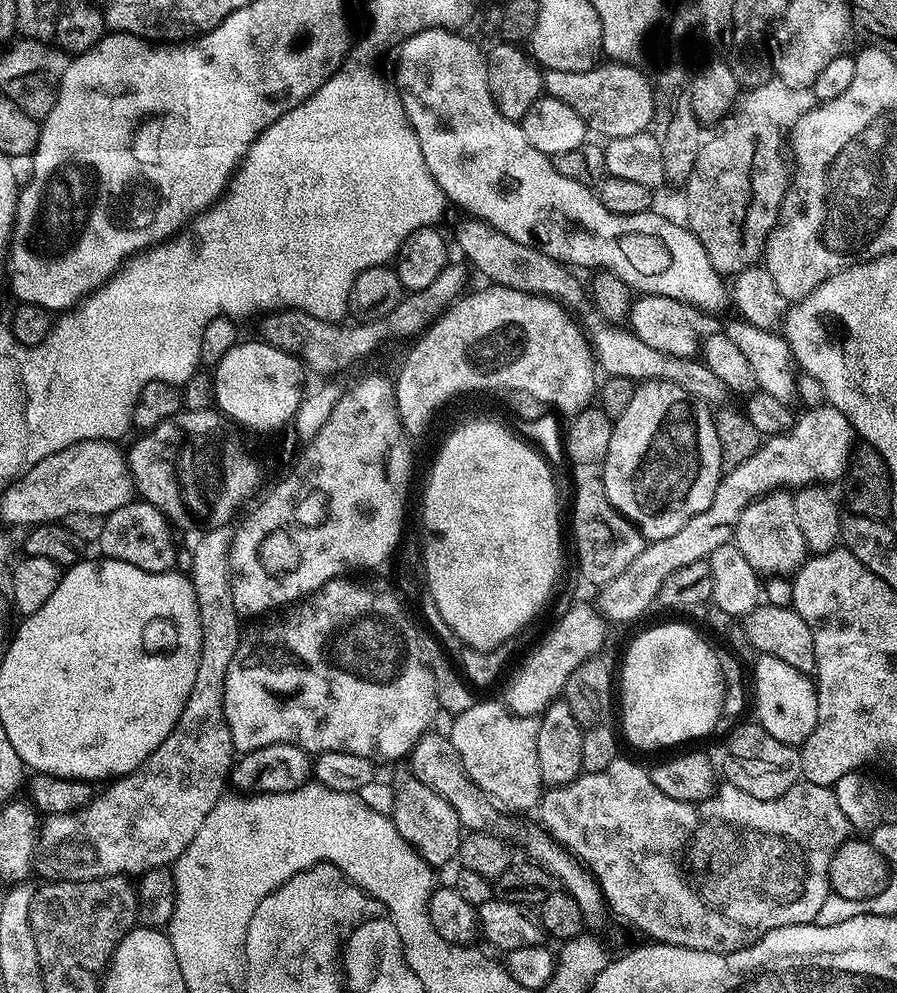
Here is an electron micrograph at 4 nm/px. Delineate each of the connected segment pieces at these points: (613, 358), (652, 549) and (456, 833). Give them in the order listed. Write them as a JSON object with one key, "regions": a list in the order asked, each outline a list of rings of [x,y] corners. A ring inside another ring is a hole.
{"regions":[[[[603,322],[597,323],[597,325],[597,328],[590,332],[590,343],[601,373],[630,378],[633,382],[645,380],[674,382],[674,386],[682,386],[682,390],[686,390],[689,396],[709,406],[724,406],[729,403],[730,393],[726,382],[722,382],[722,378],[717,378],[714,370],[706,367],[703,359],[691,356],[686,358],[671,356],[665,352],[654,350],[651,346],[646,346],[646,342],[642,342],[625,327]]],[[[824,403],[820,408],[801,411],[788,433],[767,437],[759,450],[742,462],[742,466],[734,466],[721,475],[720,485],[714,490],[714,502],[710,502],[702,514],[694,514],[694,518],[690,518],[686,526],[678,530],[678,534],[645,543],[642,554],[638,554],[638,558],[634,558],[634,562],[630,562],[622,574],[599,589],[599,607],[603,615],[613,625],[628,624],[638,619],[651,604],[657,603],[662,582],[666,582],[674,570],[690,566],[690,562],[708,560],[714,550],[722,546],[726,540],[723,535],[716,536],[716,528],[731,529],[748,504],[753,504],[769,492],[828,482],[824,480],[839,481],[848,469],[853,447],[854,433],[842,410]]],[[[404,770],[396,777],[391,777],[390,783],[394,794],[390,818],[398,834],[402,834],[402,838],[406,838],[406,842],[410,842],[433,869],[440,870],[443,864],[448,864],[451,860],[453,863],[460,855],[462,839],[462,825],[454,806],[450,806],[450,802],[446,802],[442,794],[426,786],[426,782],[419,780],[410,770]]]]}

